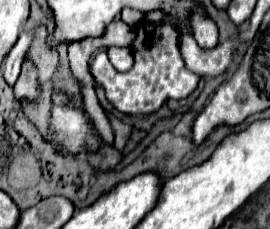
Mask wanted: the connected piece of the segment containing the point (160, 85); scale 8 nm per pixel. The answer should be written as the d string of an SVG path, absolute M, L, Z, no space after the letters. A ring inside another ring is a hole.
M140 22L136 26L136 38L130 44L132 56L134 56L134 66L128 72L118 72L108 64L106 54L98 52L92 66L90 74L96 84L100 84L106 92L106 100L122 114L152 114L162 108L168 100L182 100L188 98L198 82L198 74L190 74L184 68L184 60L180 58L180 30L172 26L170 22Z

